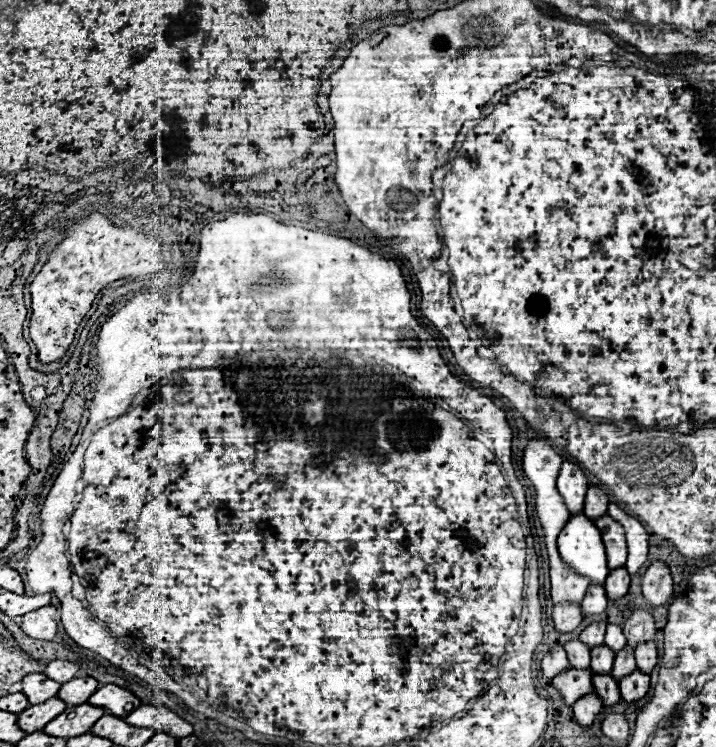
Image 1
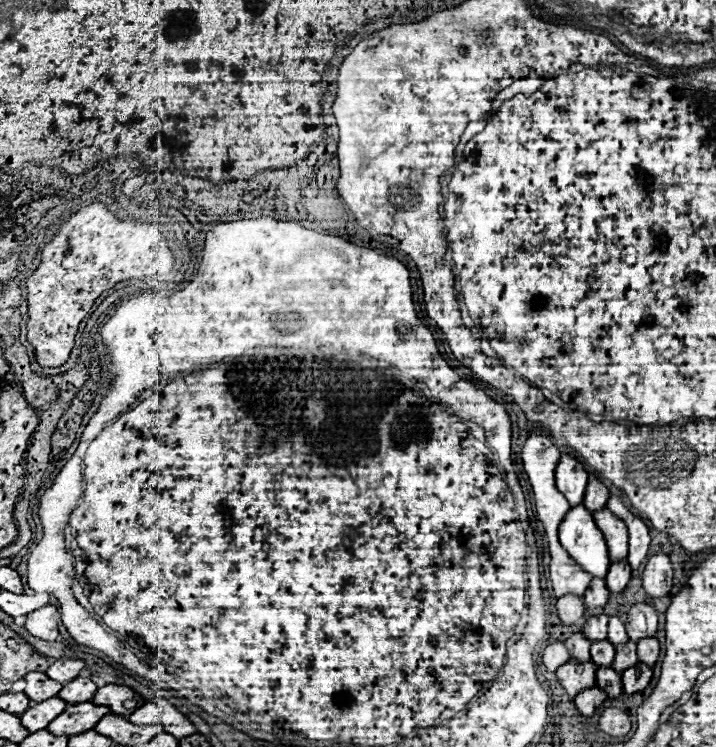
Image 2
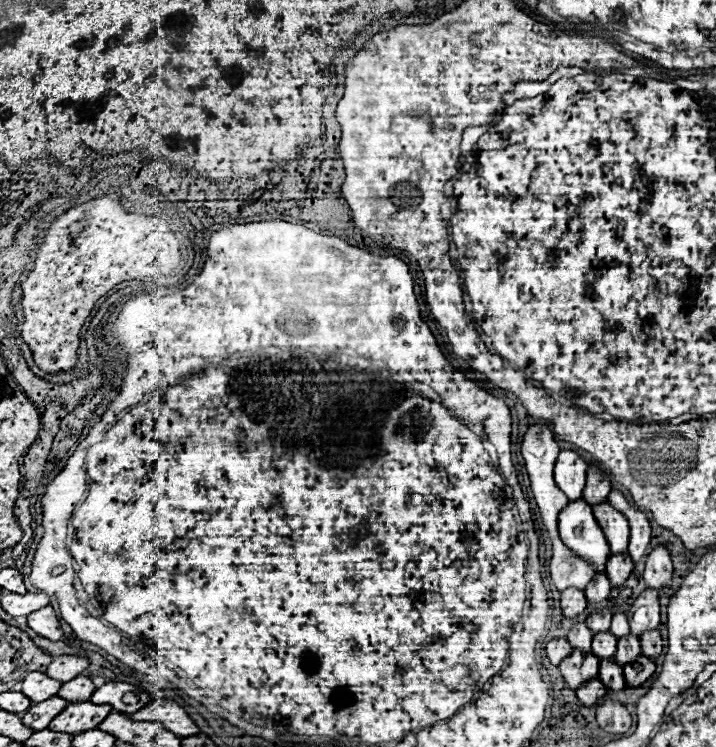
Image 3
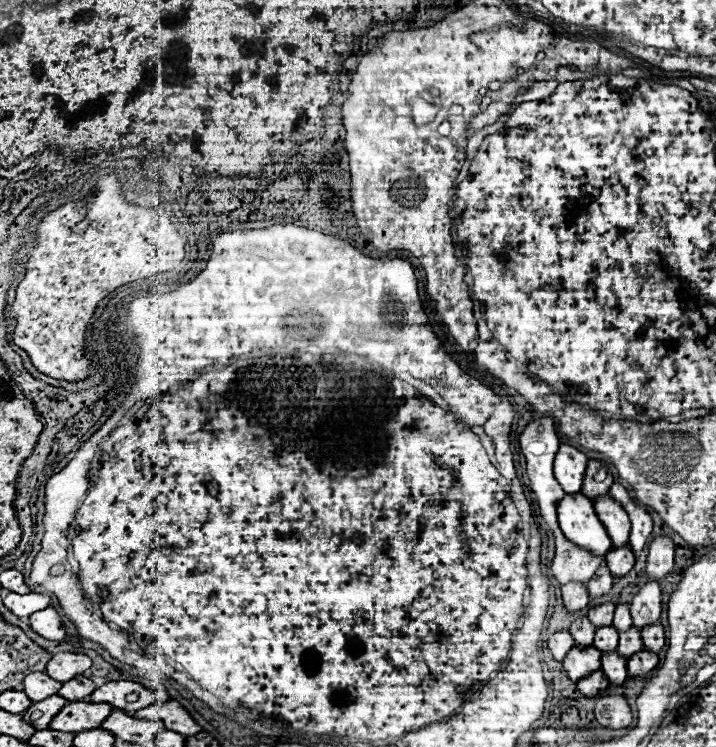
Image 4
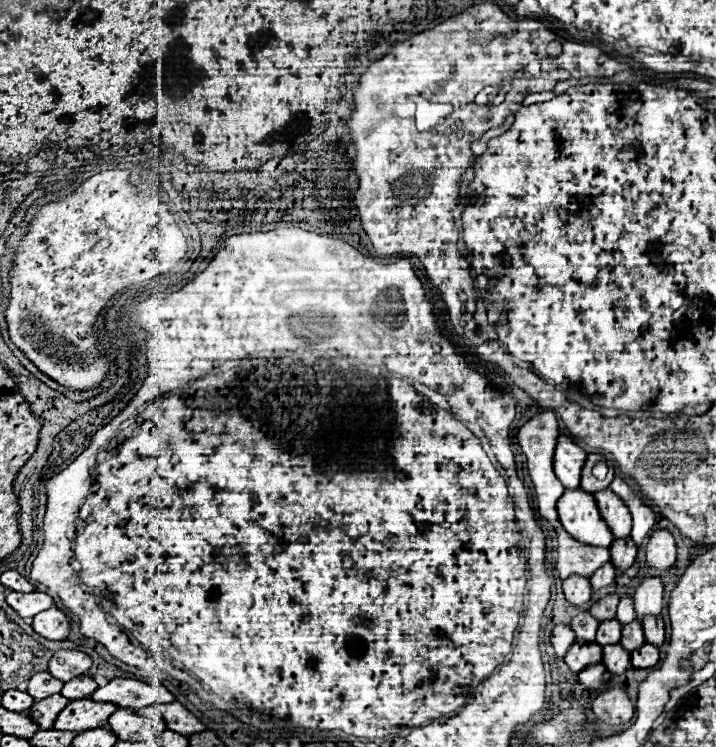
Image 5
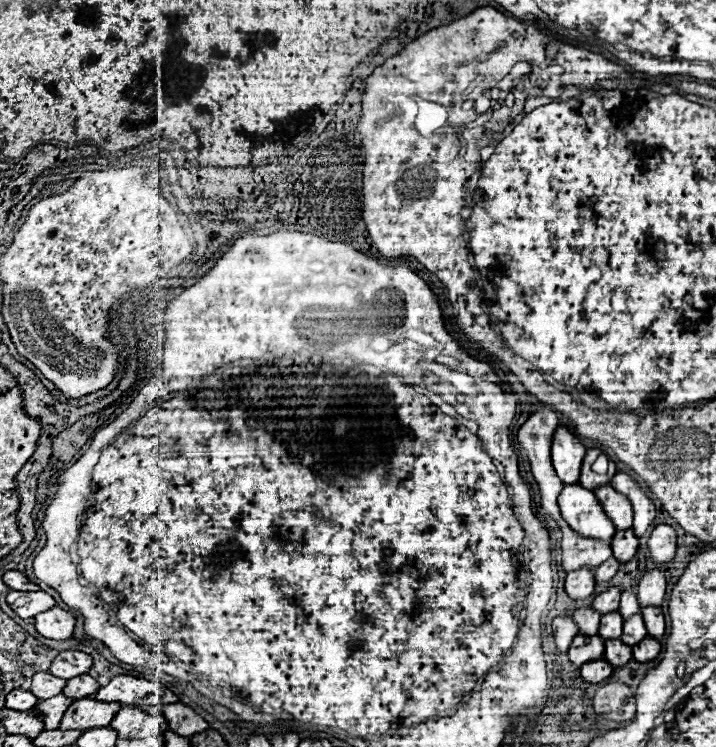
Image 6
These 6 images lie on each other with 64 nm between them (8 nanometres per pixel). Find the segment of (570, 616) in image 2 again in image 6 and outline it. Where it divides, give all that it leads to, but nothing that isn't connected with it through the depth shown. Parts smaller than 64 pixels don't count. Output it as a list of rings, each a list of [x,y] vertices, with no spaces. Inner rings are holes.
[[[576,570],[568,572],[564,580],[564,590],[572,600],[584,600],[594,592],[594,576],[592,570]]]

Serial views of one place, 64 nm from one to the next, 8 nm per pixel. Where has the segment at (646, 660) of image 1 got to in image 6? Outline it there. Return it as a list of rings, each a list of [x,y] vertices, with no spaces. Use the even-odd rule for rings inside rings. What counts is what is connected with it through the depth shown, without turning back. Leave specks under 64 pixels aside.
[[[654,606],[642,608],[642,618],[644,618],[644,624],[646,624],[648,636],[652,636],[654,640],[662,640],[662,636],[664,636],[664,616],[662,616],[662,610],[654,608]]]

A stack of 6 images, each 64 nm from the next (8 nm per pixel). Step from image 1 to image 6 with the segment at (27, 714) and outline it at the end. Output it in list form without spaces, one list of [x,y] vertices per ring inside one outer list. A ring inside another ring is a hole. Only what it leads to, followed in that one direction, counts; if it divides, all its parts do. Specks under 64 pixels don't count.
[[[58,694],[58,696],[52,696],[52,698],[48,698],[48,700],[40,700],[40,702],[32,708],[32,712],[36,712],[36,716],[44,722],[44,728],[58,728],[64,710],[66,710],[72,702],[74,702],[72,698]]]

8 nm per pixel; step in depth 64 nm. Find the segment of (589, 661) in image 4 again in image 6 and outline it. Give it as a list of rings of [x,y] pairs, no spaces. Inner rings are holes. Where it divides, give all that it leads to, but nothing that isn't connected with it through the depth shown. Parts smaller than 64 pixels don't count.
[[[576,636],[568,650],[568,660],[574,666],[582,666],[588,660],[600,660],[604,654],[604,640],[600,636]]]

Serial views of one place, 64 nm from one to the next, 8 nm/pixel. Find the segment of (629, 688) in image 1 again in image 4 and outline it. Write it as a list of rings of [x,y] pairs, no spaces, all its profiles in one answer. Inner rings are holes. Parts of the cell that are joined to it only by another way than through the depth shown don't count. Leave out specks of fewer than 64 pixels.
[[[638,652],[636,656],[628,658],[628,674],[632,678],[636,676],[646,676],[650,670],[654,670],[658,666],[658,656],[654,652]]]

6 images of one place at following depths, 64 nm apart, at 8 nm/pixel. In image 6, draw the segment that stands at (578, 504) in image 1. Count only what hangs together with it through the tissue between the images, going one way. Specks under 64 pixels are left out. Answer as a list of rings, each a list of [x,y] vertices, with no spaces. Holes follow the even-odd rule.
[[[558,426],[552,440],[552,462],[556,474],[564,484],[578,484],[584,456],[586,456],[586,448],[568,430],[568,426]]]

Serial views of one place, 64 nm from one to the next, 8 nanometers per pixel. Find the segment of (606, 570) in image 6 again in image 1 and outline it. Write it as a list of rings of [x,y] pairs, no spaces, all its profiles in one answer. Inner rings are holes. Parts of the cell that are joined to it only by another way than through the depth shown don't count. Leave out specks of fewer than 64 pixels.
[[[592,584],[580,604],[582,608],[582,614],[584,616],[590,616],[590,614],[602,614],[608,606],[608,598],[606,598],[606,592],[604,592],[604,586],[596,586]]]

